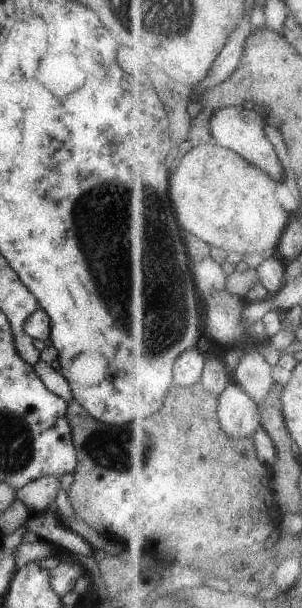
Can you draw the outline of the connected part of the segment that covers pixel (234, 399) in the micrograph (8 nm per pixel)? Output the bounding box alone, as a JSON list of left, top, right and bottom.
[220,381,263,437]

